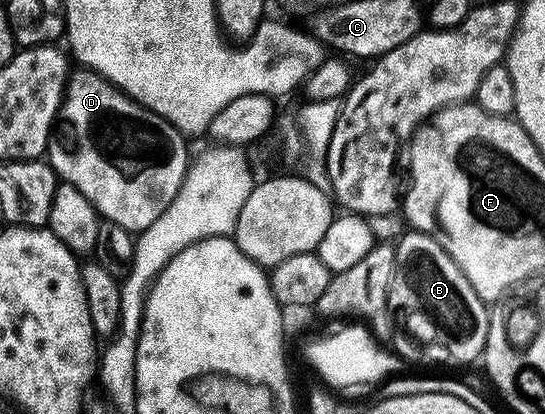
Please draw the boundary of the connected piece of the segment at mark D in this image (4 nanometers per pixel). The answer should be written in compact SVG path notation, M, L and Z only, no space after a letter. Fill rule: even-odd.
M86 68L76 71L65 83L61 121L54 127L51 141L47 144L49 165L66 185L85 195L108 223L130 232L149 228L149 224L169 208L173 196L177 196L181 188L189 165L188 139L169 120L141 105L123 90L118 90L109 79Z

